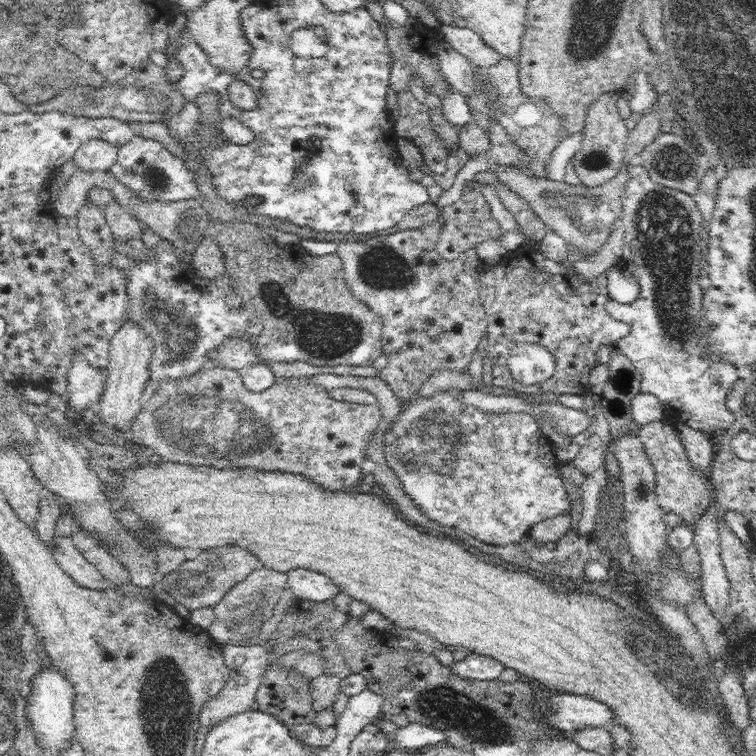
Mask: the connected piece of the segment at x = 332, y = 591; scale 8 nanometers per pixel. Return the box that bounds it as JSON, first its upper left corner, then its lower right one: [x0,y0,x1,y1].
[287,568,341,602]

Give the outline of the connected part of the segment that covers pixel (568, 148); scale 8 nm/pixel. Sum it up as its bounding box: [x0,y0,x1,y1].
[544,131,582,181]

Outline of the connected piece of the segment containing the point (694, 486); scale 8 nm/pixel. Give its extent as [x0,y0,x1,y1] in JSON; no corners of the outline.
[637,414,711,525]

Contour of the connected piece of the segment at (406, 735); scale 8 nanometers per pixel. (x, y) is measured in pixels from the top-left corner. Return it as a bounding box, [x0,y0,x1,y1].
[394,722,445,752]

